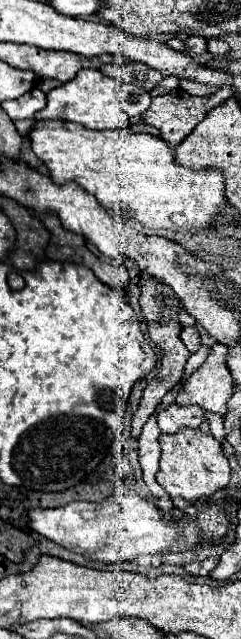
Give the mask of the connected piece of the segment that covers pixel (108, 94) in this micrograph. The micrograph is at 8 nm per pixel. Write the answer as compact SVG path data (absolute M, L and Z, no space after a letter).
M80 70L76 74L76 78L72 78L70 82L54 88L52 92L48 92L48 104L44 110L36 112L36 120L50 120L50 118L60 118L60 120L68 120L68 122L78 122L84 128L90 130L108 130L108 128L126 128L130 118L128 114L124 114L124 110L120 108L118 102L118 90L120 90L120 82L116 82L114 78L102 74L100 70Z

